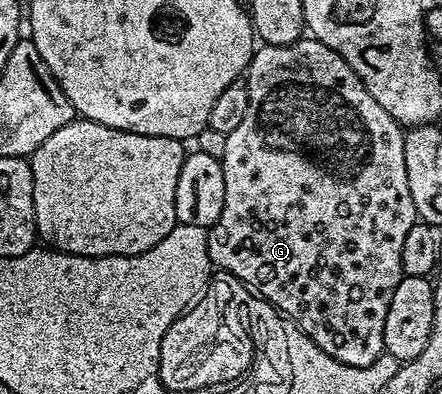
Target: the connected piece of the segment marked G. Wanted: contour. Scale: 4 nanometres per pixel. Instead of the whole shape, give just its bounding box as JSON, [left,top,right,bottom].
[208,36,419,366]

